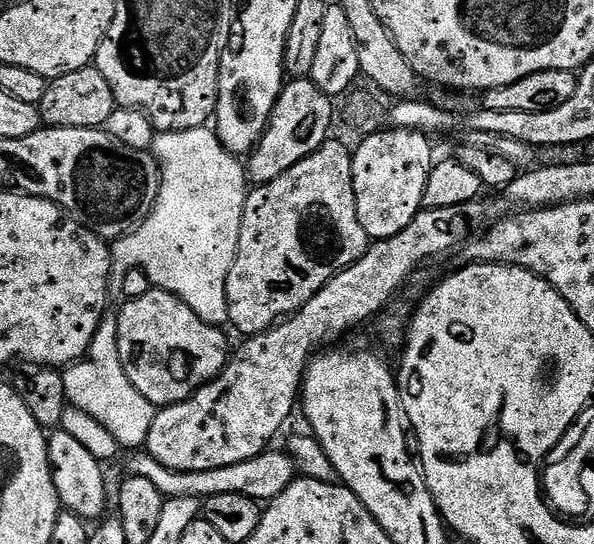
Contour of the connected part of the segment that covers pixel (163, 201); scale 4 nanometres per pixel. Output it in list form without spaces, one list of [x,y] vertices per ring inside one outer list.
[[[210,126],[160,131],[153,154],[159,161],[157,201],[145,222],[114,240],[114,266],[139,267],[155,277],[167,255],[165,289],[170,295],[196,309],[226,308],[229,269],[237,257],[241,217],[249,194],[244,164],[225,150]]]

